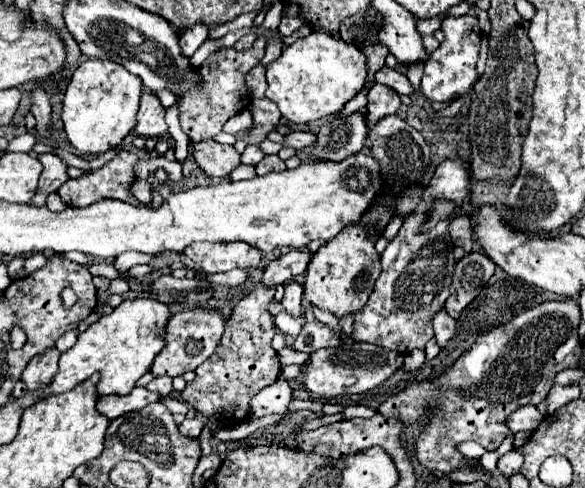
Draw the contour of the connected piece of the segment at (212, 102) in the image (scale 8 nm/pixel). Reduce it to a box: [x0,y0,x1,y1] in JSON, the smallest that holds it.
[178,30,284,144]

